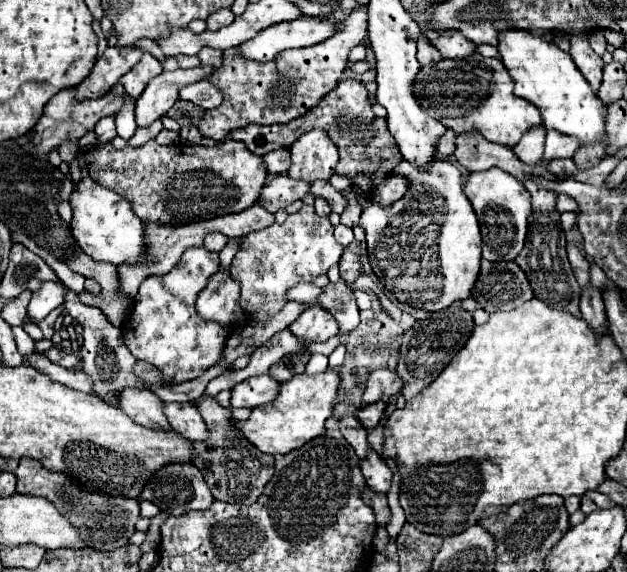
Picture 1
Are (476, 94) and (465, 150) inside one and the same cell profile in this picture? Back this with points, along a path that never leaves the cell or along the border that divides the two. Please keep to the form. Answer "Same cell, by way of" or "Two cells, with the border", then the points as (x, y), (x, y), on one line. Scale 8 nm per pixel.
Two cells, with the border (456, 134), (462, 134), (465, 132), (475, 130), (475, 132), (480, 132), (484, 136), (484, 139), (487, 139), (492, 143), (497, 143), (512, 148)

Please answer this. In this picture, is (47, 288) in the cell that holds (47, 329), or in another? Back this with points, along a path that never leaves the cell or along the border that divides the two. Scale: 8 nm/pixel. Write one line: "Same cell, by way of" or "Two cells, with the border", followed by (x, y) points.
Two cells, with the border (38, 324), (41, 323), (42, 319), (45, 319), (54, 309), (57, 309), (59, 306), (63, 306)

